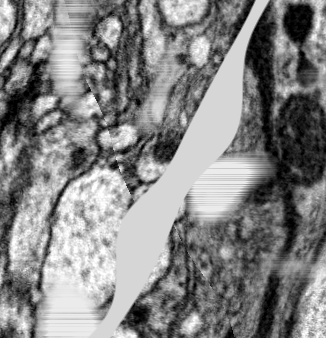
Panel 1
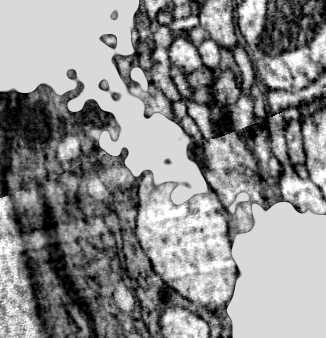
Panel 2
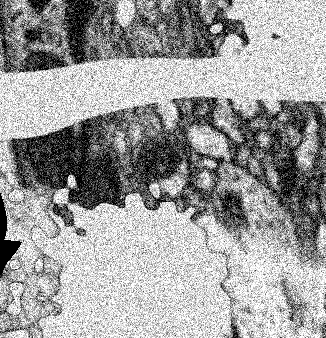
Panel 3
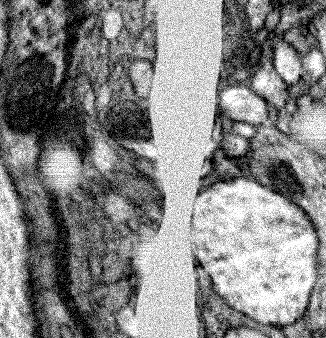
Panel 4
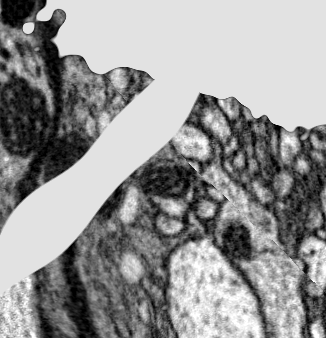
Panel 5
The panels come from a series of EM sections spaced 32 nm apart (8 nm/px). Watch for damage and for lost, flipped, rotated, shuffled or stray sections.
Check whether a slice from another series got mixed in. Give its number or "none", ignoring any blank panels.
none

